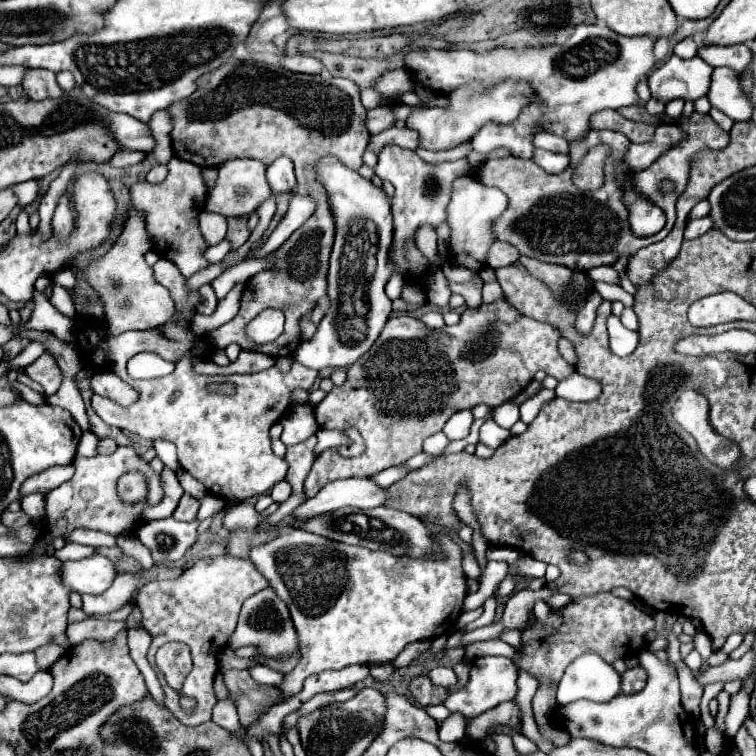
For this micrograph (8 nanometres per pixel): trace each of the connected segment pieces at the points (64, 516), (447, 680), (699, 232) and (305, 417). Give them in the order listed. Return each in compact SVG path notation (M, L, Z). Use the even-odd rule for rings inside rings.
M119 446L113 454L98 454L90 458L78 456L73 465L75 474L72 479L45 494L45 532L51 538L67 538L75 528L89 528L111 536L123 536L139 524L141 512L147 508L147 504L153 506L161 500L163 492L159 474L155 474L147 462L141 462L137 452L129 446ZM133 470L143 472L147 478L147 498L139 504L127 504L117 494L117 480Z
M437 666L429 672L429 678L433 684L439 684L439 686L445 686L445 688L451 688L457 684L457 674L453 672L453 668L447 668L447 666Z
M709 216L691 220L691 222L687 224L687 228L685 228L685 240L699 238L699 236L703 236L707 230L711 230L711 218L709 218Z
M307 404L293 406L291 412L281 420L281 424L283 424L281 442L285 446L293 446L297 442L303 442L319 430L315 416L313 416L313 408Z

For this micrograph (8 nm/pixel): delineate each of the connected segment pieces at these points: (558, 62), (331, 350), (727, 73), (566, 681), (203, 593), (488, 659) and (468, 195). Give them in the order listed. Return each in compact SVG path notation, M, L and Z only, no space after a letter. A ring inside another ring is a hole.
M579 24L571 38L565 44L553 44L553 46L543 46L543 48L521 48L521 50L509 50L509 48L495 48L485 54L477 54L471 50L411 50L407 54L407 66L415 74L417 84L423 88L429 88L431 92L437 94L449 94L451 90L459 88L461 84L467 84L471 80L483 80L485 86L491 86L499 80L505 78L515 78L515 80L527 80L533 88L535 94L539 96L539 104L533 104L515 120L515 124L509 126L497 126L497 124L485 124L471 140L471 146L479 154L489 154L495 148L507 148L513 156L529 160L533 156L533 128L543 126L549 132L565 136L569 142L583 138L583 134L589 130L589 116L593 112L605 110L605 108L621 108L621 106L633 106L639 104L639 96L635 92L637 82L641 76L647 76L653 66L655 66L655 56L653 56L653 36L621 36L615 34L611 28L603 24Z
M323 156L317 160L315 174L317 182L327 192L337 228L327 276L331 312L325 314L315 336L301 342L295 360L313 370L345 368L357 362L373 346L391 314L391 300L385 294L385 284L393 274L389 258L393 240L389 196L359 172L341 164L335 156Z
M715 68L711 78L711 88L707 94L711 106L725 112L729 118L749 120L753 114L753 104L741 88L741 78L731 68Z
M587 652L577 656L567 666L557 688L559 704L563 704L563 692L565 692L565 704L583 698L593 702L609 702L617 694L621 694L621 676L599 654Z
M227 554L213 556L213 558L201 558L189 568L183 570L183 574L177 580L161 580L161 582L149 582L139 588L135 604L139 606L143 620L141 626L153 636L151 648L147 654L147 660L151 668L155 670L163 692L165 692L165 706L187 726L197 726L211 720L211 708L215 706L217 698L213 692L213 678L219 670L219 654L227 646L227 640L235 632L237 616L241 610L241 604L253 596L255 592L267 588L267 580L257 572L251 560L243 558L231 558ZM165 642L183 642L191 648L193 656L193 670L187 674L183 688L177 692L173 690L165 676L155 666L155 652ZM189 696L197 702L193 710L183 710L179 706L179 698Z
M483 656L483 658L473 660L469 682L461 690L449 694L445 706L451 712L459 712L467 720L471 720L479 714L499 706L501 702L513 700L515 696L517 696L517 666L513 664L513 660L505 658L505 656Z
M463 176L452 184L451 200L447 206L447 224L451 226L451 254L459 266L479 270L485 266L489 246L495 242L491 224L507 208L507 196L498 188L487 187L475 179Z

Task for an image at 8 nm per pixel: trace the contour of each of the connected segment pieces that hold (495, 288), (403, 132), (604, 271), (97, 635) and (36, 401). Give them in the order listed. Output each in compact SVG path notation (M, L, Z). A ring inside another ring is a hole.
M485 282L485 286L483 286L483 302L489 304L489 302L499 300L499 298L503 298L503 290L499 288L499 284L497 282Z
M389 128L377 136L371 138L371 146L375 152L379 152L379 148L383 148L383 144L395 144L395 146L401 146L401 148L407 148L407 150L417 150L419 148L419 142L421 142L421 136L417 130L413 128Z
M611 266L591 268L591 270L587 272L587 276L591 276L591 280L619 280L619 274L617 274Z
M87 618L81 622L73 622L67 626L67 636L73 646L81 644L83 640L113 640L121 630L125 628L125 622L113 622L103 618Z
M14 381L11 383L12 387L16 389L17 392L19 392L20 396L26 400L27 402L33 404L33 405L41 405L46 402L46 399L39 393L35 392L34 390L31 390L31 388L27 387L26 385Z

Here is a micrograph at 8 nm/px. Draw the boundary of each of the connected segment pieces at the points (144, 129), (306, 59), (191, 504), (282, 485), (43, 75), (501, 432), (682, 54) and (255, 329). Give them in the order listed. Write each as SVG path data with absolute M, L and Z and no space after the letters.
M109 114L107 120L111 120L109 128L111 132L115 132L115 138L119 138L121 146L125 146L125 150L139 150L139 152L153 152L155 148L155 138L151 134L151 128L141 122L135 120L133 116L127 114Z
M297 54L297 56L285 56L283 68L291 70L291 72L301 72L301 74L319 74L321 72L321 62L311 58L311 56L303 56L303 54Z
M183 494L183 498L179 500L179 506L173 512L173 518L175 520L187 520L189 522L189 520L195 520L197 510L199 510L199 502L193 496Z
M281 480L281 482L277 482L275 486L273 486L273 490L271 490L271 498L275 500L275 502L285 502L287 498L291 496L291 486L285 482L285 480Z
M29 70L23 80L23 90L29 100L47 100L47 98L61 98L63 92L57 86L55 74L51 70Z
M485 420L481 426L481 436L479 440L491 448L499 448L507 438L511 436L509 430L501 428L499 424L495 424L495 420Z
M689 36L689 38L681 40L679 44L675 44L673 52L675 52L679 58L693 58L693 56L697 54L697 44L695 44L695 42L693 42L693 38Z
M265 310L247 326L247 338L257 344L273 342L283 332L285 316L279 310Z

